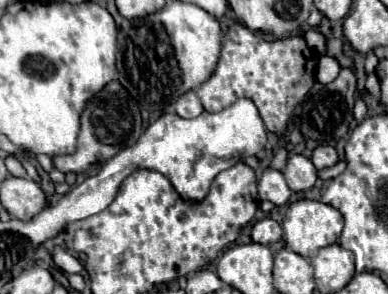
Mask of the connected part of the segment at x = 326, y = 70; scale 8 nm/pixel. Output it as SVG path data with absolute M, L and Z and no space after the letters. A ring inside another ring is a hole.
M321 55L319 63L317 63L317 81L319 83L329 83L339 75L341 67L337 63L337 59L329 57L329 55Z

